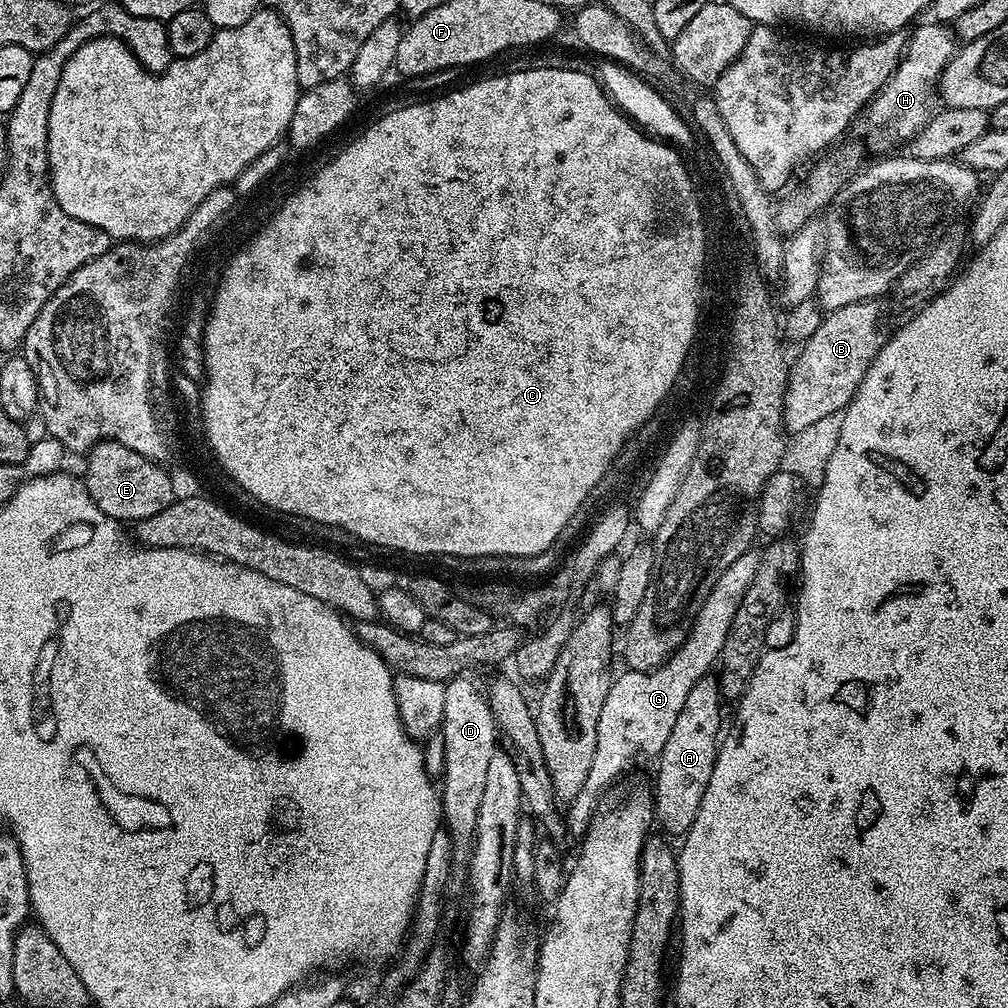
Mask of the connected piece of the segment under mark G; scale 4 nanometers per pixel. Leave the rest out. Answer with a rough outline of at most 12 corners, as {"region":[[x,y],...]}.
{"region":[[759,551],[719,571],[683,652],[613,679],[586,786],[566,812],[583,837],[635,756],[659,757],[690,690],[713,671]]}

